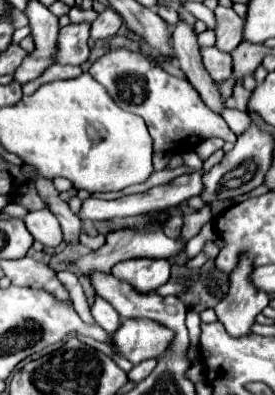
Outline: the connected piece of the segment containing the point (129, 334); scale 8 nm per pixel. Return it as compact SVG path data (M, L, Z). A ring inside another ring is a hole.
M127 319L111 335L111 347L119 357L137 365L145 359L159 357L167 349L171 335L167 327L149 319Z

